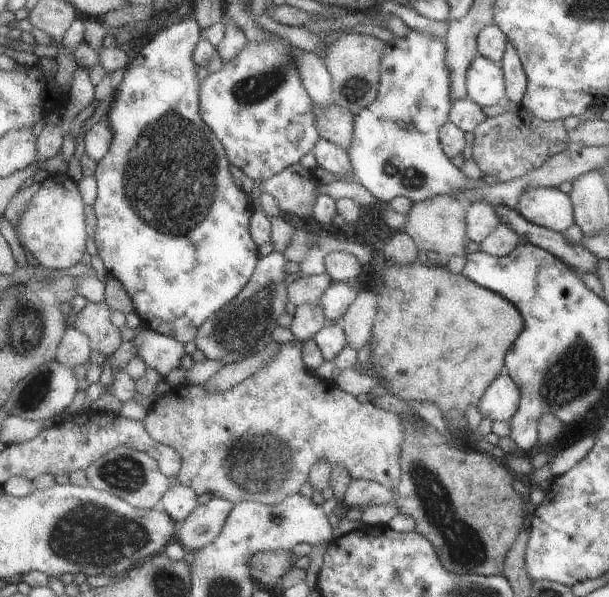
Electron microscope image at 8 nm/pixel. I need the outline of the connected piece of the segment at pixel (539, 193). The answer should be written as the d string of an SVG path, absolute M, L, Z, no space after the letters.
M527 187L518 196L516 210L530 223L560 233L574 223L570 196L557 187Z

